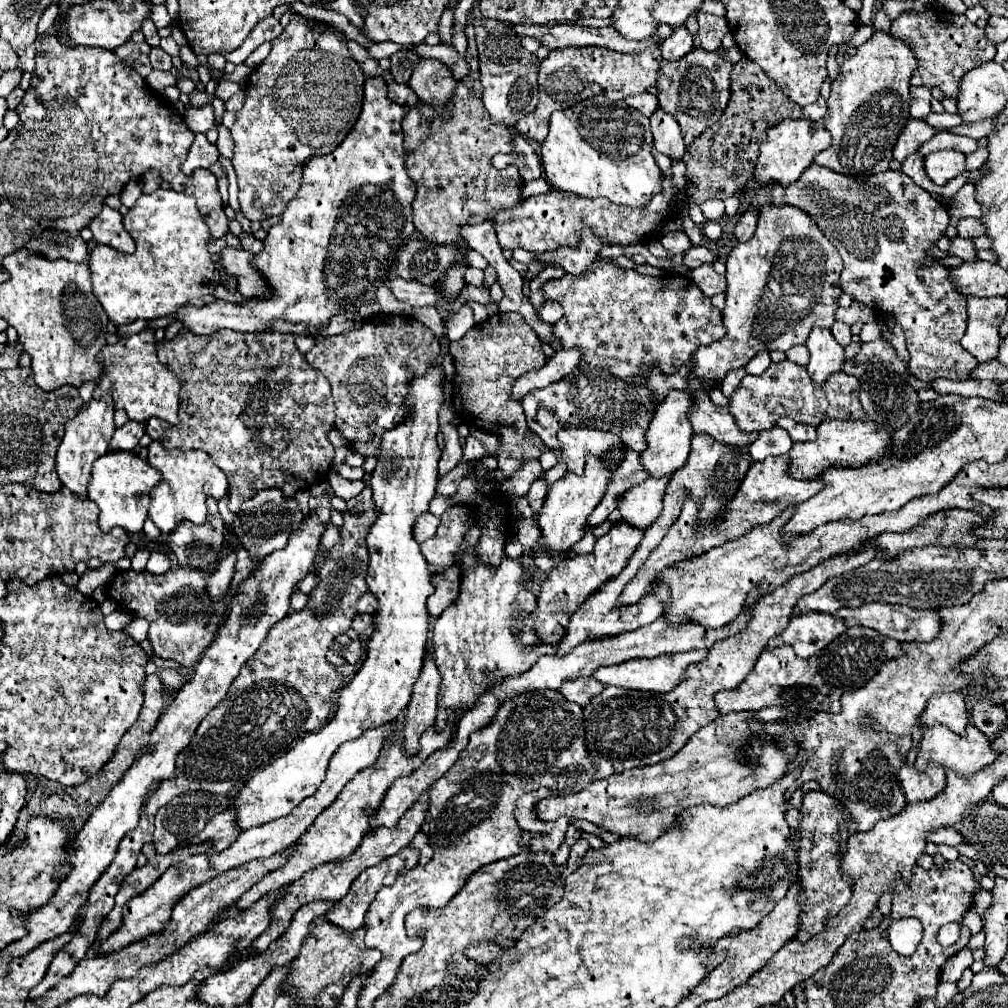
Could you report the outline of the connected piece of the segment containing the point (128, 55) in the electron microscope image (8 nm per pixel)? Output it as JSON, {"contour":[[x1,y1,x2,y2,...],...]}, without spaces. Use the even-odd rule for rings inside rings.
{"contour":[[127,41,125,45,121,45,119,49,115,49,113,53,131,69,135,69,141,77,147,77,151,71,151,63,149,63,149,45,145,41]]}

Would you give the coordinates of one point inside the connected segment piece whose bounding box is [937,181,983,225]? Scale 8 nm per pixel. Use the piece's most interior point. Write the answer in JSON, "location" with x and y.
{"location":[964,204]}

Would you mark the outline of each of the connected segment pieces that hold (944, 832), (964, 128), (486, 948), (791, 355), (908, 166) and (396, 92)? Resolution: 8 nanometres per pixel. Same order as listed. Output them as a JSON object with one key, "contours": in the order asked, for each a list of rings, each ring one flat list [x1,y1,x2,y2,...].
{"contours":[[[939,829,937,833,931,833,931,843,937,843,937,845,951,845,951,847,959,847,963,843,967,843,963,839,963,835,955,829]],[[997,115,981,119,981,121,975,121,975,123,965,123,961,127,953,127,951,131,957,133,957,135,965,135,965,137,971,137,971,139,979,141,983,137,989,137,989,133,995,131,995,123,997,123]],[[485,943,485,945,477,945,477,947,471,947,471,949,467,949,467,957,469,959,475,959,477,963,481,963,481,965,489,965,489,963,493,963,495,959,497,959,497,955,499,955,499,951,501,951,501,947,497,949,499,945,497,943]],[[805,345,791,347,785,355,787,355,787,359,793,361,793,363,803,366,808,364,810,358,809,351]],[[919,151,911,153,911,155,903,161,901,171,907,173,907,175,909,175,909,177,911,177,911,179,921,187,921,189,929,191,931,195,939,193,939,187,933,185,933,181,927,177,927,173,925,173,925,169,923,169,923,155,921,155]],[[384,71,382,76,385,79,385,83,387,83,388,96,392,101,401,105,409,105,409,107,413,107,413,105,419,101,419,99,417,99,417,95,413,93,413,89,408,85,398,84,393,79,390,71]]]}

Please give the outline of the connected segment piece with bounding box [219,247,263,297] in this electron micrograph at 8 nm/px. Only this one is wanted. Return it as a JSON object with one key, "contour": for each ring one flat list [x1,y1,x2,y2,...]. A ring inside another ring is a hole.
{"contour":[[225,247,219,257,225,273,237,279,239,293,243,297,251,297,251,293,259,293,259,289,263,289,263,281,259,281,259,277,255,277,255,269,251,269,253,253,247,253,245,249]]}

